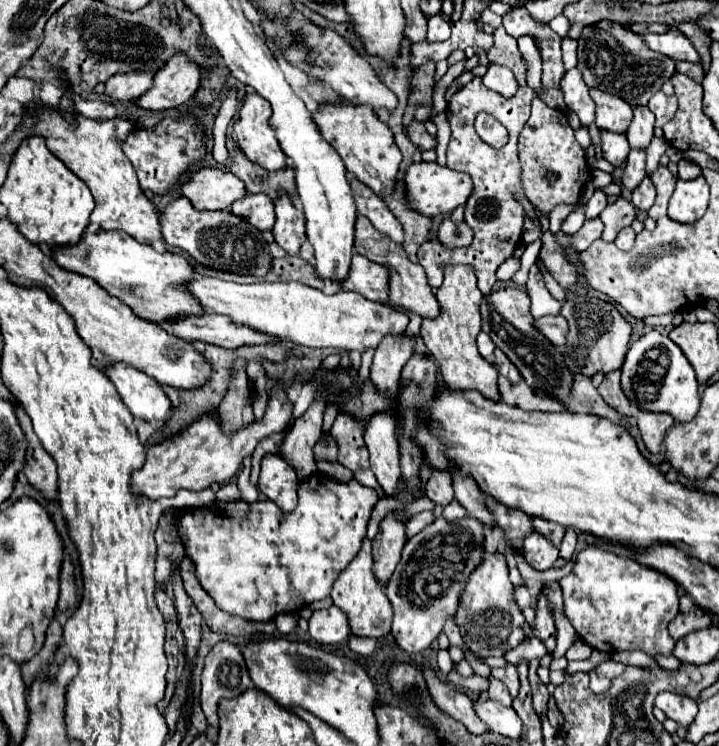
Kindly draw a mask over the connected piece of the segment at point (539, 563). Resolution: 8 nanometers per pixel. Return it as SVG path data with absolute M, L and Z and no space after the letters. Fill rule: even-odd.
M533 532L529 538L525 538L521 552L533 570L551 568L559 556L559 550L545 536L541 536L537 532Z

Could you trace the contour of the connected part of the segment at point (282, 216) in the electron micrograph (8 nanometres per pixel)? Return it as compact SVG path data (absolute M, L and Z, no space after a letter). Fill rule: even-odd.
M277 190L277 198L273 200L273 204L275 204L275 226L271 230L273 238L287 254L297 254L301 244L307 240L305 218L301 210L293 206L291 198L283 190Z

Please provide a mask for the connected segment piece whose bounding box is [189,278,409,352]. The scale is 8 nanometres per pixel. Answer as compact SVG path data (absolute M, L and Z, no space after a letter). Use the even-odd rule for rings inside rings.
M193 278L189 290L209 312L225 314L237 324L247 324L259 332L281 340L293 340L309 348L365 352L367 348L377 348L385 334L399 336L409 324L405 314L395 312L381 302L369 302L367 298L361 298L361 294L339 290L337 294L327 296L301 282L259 282L243 286L217 278Z

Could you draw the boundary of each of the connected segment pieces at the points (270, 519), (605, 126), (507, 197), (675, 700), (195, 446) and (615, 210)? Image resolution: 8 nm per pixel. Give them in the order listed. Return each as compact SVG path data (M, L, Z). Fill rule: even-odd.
M315 472L301 480L299 504L293 512L279 510L271 500L257 500L253 504L243 500L213 502L193 510L181 510L177 516L177 532L185 556L195 564L199 584L215 600L217 608L251 622L269 622L277 614L295 614L311 602L325 600L331 594L331 586L341 570L345 570L361 550L369 514L377 500L377 492L361 486L357 480L339 482L323 472Z
M591 90L591 96L597 104L595 126L605 132L625 134L633 118L633 108L625 100L617 98L615 94L603 92L603 90Z
M473 78L473 82L465 84L451 98L447 108L447 118L449 118L453 134L447 148L447 166L451 170L461 170L471 176L473 194L469 196L469 202L465 206L465 222L473 228L475 238L471 246L453 248L453 250L443 250L443 244L439 242L439 238L431 238L421 244L421 248L417 250L417 260L425 268L427 284L431 288L439 288L443 282L441 266L445 262L453 262L453 264L471 264L479 278L479 290L483 294L489 294L493 290L493 284L497 282L497 274L495 274L497 268L519 246L521 232L523 232L523 206L513 198L515 192L523 192L521 178L519 178L521 166L517 158L517 136L521 128L525 126L525 122L529 120L533 98L535 98L533 90L529 86L523 86L517 90L517 94L511 100L505 100L501 94L485 88L481 78ZM481 110L493 114L509 130L509 144L495 150L489 144L479 140L473 122Z
M661 692L655 700L655 706L661 708L665 716L677 722L681 728L689 726L697 714L697 702L693 702L691 698L681 698L673 692Z
M273 388L267 412L261 422L253 422L245 430L239 430L237 434L225 434L221 430L221 422L217 416L201 416L197 418L185 432L179 436L165 440L163 444L151 446L147 450L147 458L141 470L131 474L131 490L137 498L149 498L159 500L163 496L175 496L181 488L185 490L205 490L213 482L227 482L231 480L241 462L253 454L259 440L283 432L287 422L291 418L291 402L287 400L287 394L279 388Z
M619 196L615 204L609 204L599 214L599 218L605 224L601 240L603 242L613 242L621 228L631 226L631 222L637 218L637 210L635 210L635 206L631 206L631 202L627 202L623 196Z

